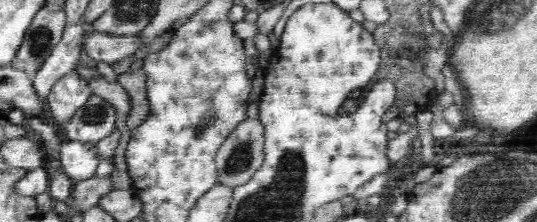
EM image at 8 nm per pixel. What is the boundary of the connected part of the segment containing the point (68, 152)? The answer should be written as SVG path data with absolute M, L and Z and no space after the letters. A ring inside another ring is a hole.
M71 141L60 145L62 170L73 183L95 176L100 162L95 142Z

